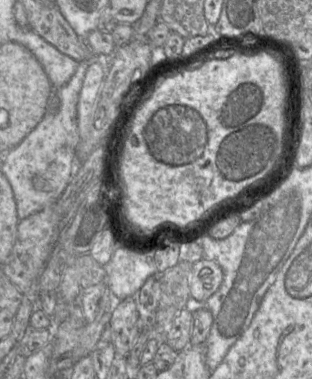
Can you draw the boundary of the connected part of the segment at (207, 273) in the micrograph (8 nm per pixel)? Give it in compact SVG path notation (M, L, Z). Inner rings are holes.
M202 258L191 267L190 295L197 301L205 301L219 289L222 280L221 267L215 261Z

